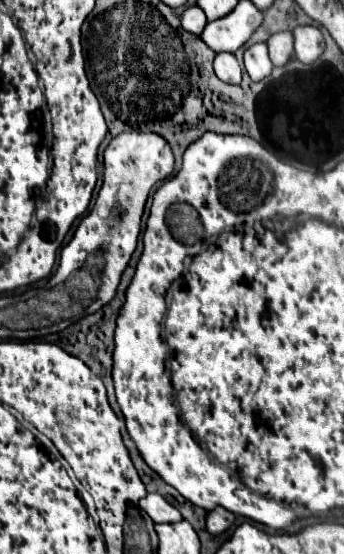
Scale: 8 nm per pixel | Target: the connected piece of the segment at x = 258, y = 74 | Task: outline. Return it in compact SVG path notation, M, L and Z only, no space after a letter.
M256 43L246 49L244 53L244 67L250 75L252 81L260 81L270 75L272 71L272 61L268 57L268 47L266 43Z

